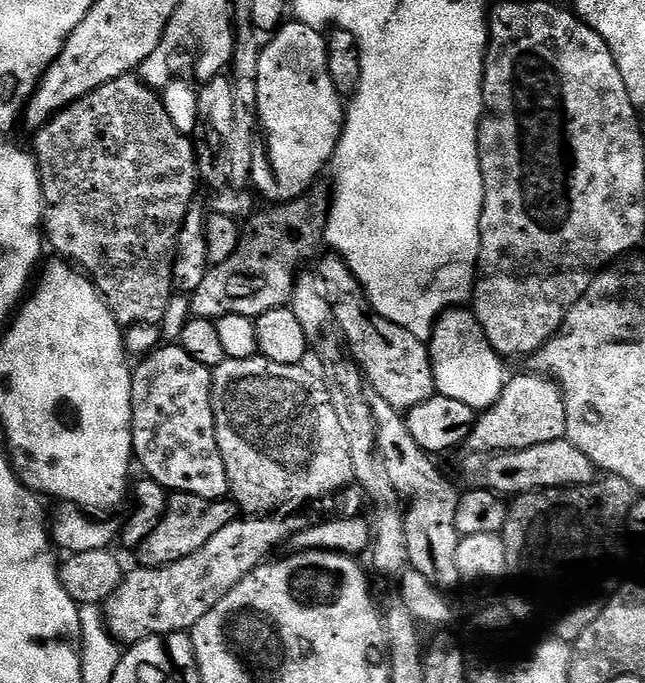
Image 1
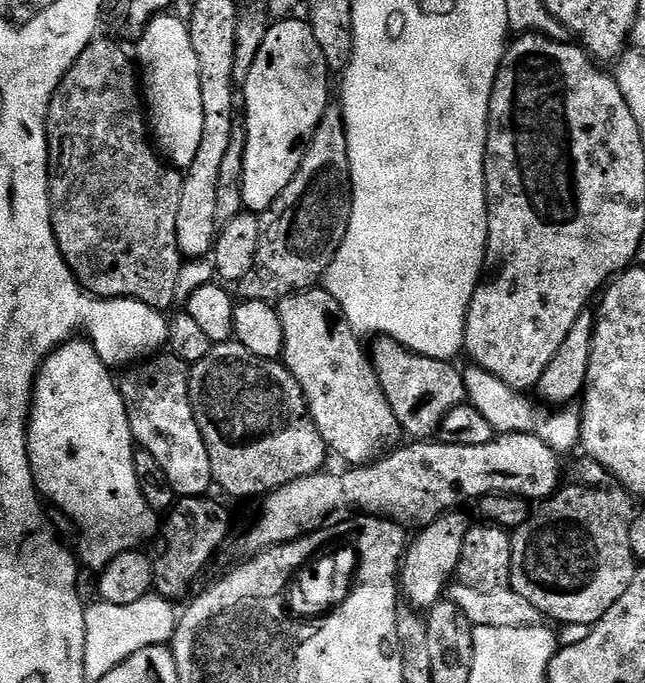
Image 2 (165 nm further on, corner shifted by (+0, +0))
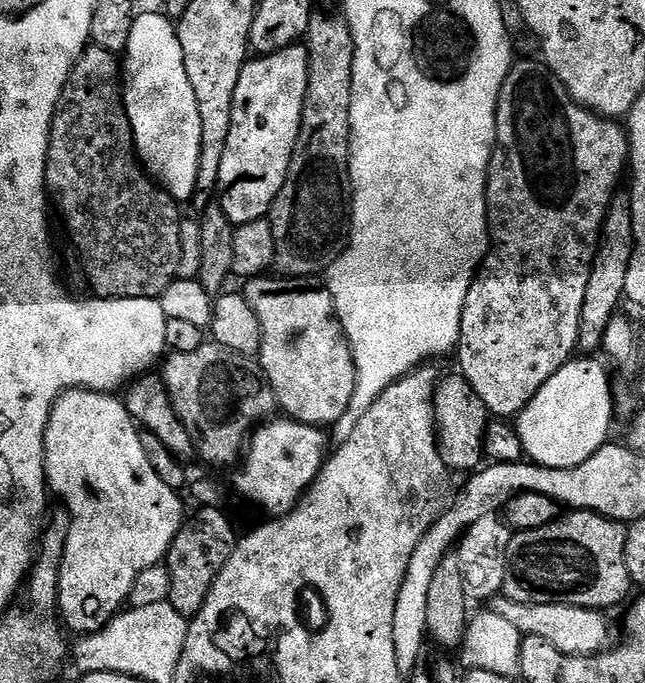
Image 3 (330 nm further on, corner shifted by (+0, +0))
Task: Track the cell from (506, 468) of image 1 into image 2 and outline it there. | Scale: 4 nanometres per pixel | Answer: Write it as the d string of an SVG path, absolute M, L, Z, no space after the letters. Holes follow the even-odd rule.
M506 432L486 442L486 446L454 446L421 440L408 442L405 448L391 452L369 463L366 470L344 470L348 472L341 476L331 476L330 473L320 470L290 482L285 488L276 489L263 501L264 509L261 510L256 525L244 536L245 553L263 552L265 548L273 548L275 544L289 544L298 538L309 536L311 532L329 527L337 519L336 515L348 518L356 513L367 514L393 520L405 530L419 530L430 526L430 522L434 522L444 513L463 509L463 504L475 505L487 496L521 496L529 502L543 502L555 496L562 488L561 457L550 445L530 432Z

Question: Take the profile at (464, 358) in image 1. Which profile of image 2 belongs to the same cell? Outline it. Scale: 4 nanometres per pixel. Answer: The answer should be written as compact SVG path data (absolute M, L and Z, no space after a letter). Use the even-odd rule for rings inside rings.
M468 366L463 369L464 385L468 391L467 403L473 404L478 410L478 414L482 414L482 418L486 418L486 422L490 422L490 426L494 426L497 434L506 432L530 432L542 442L546 442L558 454L565 454L576 443L582 440L580 434L581 413L568 412L572 410L552 410L549 416L539 416L536 408L527 400L523 391L506 386L506 382L502 382L498 378L494 378L494 374L490 374L486 370L475 366Z

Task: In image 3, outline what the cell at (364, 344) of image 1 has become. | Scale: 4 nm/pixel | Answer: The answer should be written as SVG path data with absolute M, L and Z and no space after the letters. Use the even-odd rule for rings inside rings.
M453 374L439 381L436 393L432 399L432 413L436 415L436 438L440 445L440 457L445 469L449 473L464 472L471 474L485 463L484 435L488 425L490 414L474 394L474 386L466 382L466 378L459 374Z

